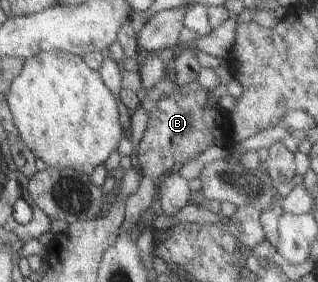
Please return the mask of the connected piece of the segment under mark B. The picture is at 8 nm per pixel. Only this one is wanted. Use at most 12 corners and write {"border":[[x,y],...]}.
{"border":[[179,80],[149,113],[135,145],[144,177],[126,203],[128,233],[160,179],[210,147],[231,150],[229,115],[207,89]]}

